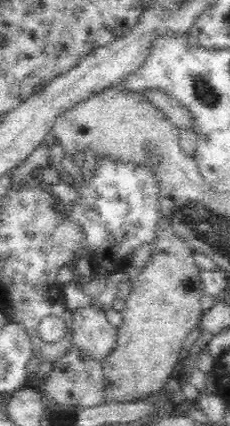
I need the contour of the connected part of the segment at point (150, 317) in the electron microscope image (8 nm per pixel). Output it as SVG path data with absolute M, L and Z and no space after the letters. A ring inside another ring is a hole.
M170 213L161 219L160 226L158 241L153 249L154 258L159 258L163 264L153 266L153 270L145 268L130 279L132 288L124 298L125 306L121 311L122 323L117 327L117 348L108 358L108 362L101 364L108 394L112 396L113 401L145 399L154 389L163 387L171 368L182 357L184 339L203 312L201 309L201 296L205 294L203 270L195 262L194 249L185 237L177 233L175 218Z

